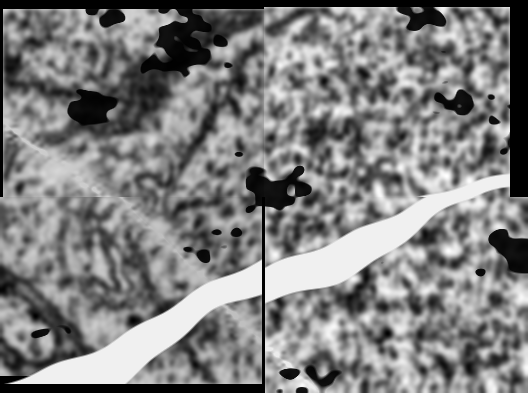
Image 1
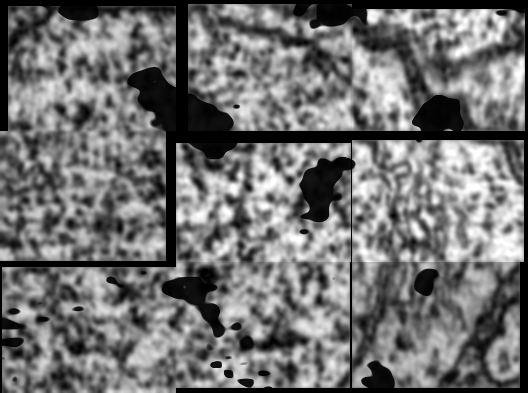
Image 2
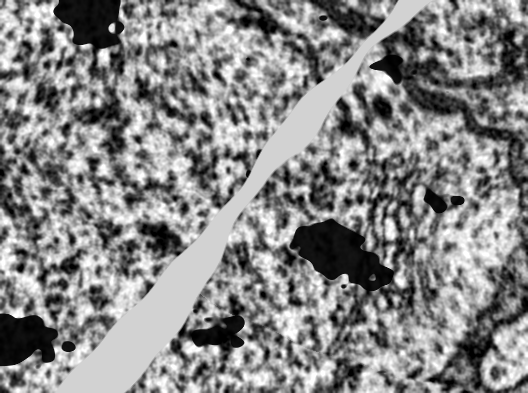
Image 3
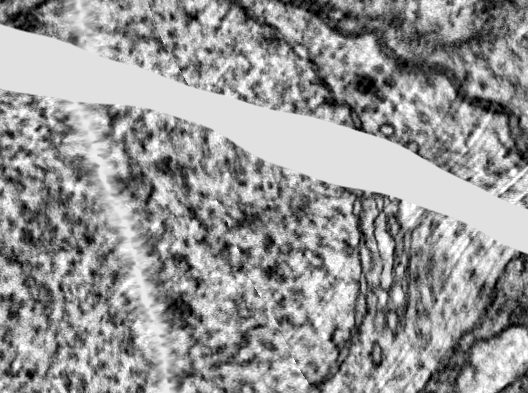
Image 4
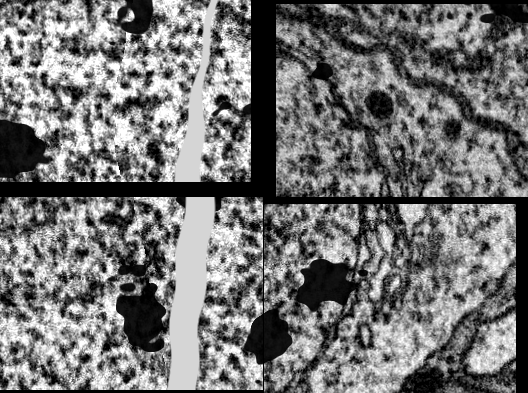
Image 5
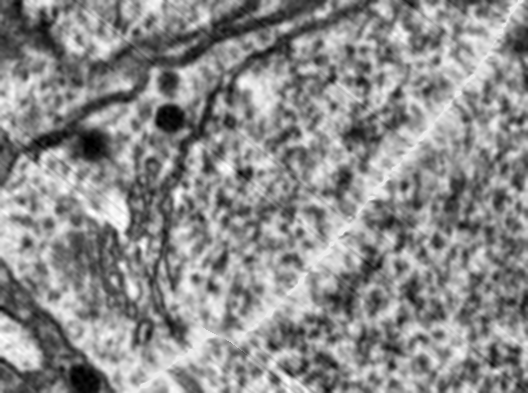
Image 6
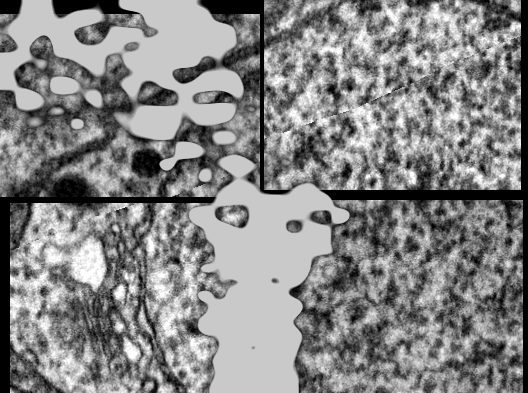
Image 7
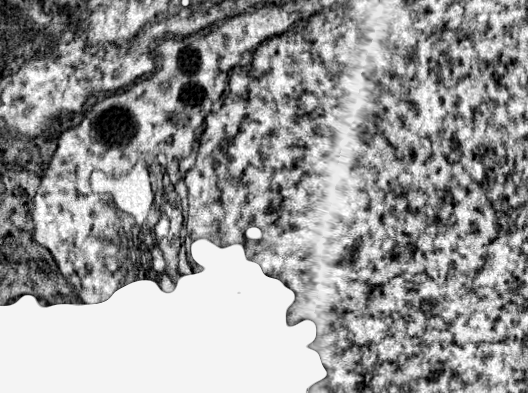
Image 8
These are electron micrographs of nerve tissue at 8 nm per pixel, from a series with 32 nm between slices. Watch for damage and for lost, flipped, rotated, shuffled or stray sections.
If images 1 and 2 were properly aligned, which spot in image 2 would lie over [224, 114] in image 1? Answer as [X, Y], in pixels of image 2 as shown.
[345, 92]

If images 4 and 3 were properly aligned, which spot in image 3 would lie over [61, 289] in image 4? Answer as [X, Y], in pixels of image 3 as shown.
[45, 215]

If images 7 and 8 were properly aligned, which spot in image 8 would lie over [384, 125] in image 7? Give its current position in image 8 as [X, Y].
[448, 110]

